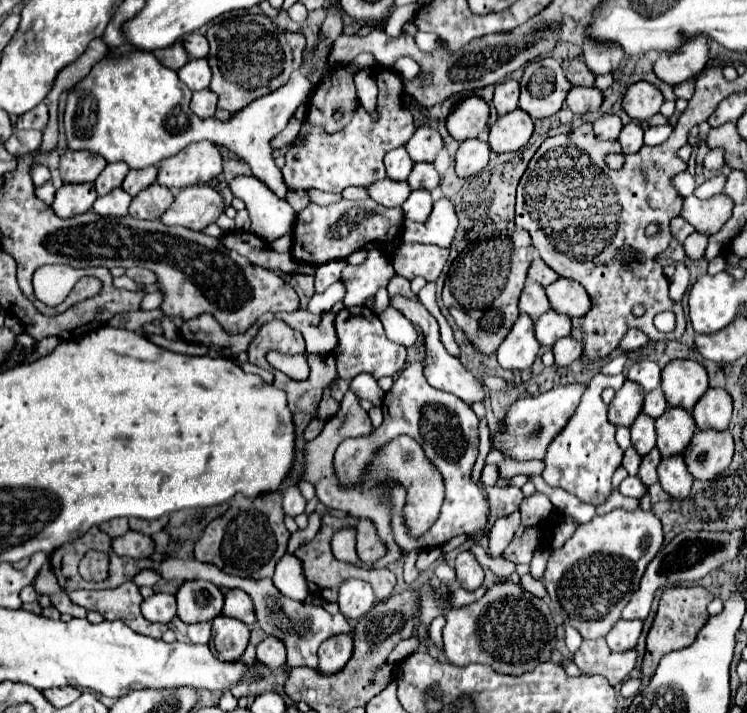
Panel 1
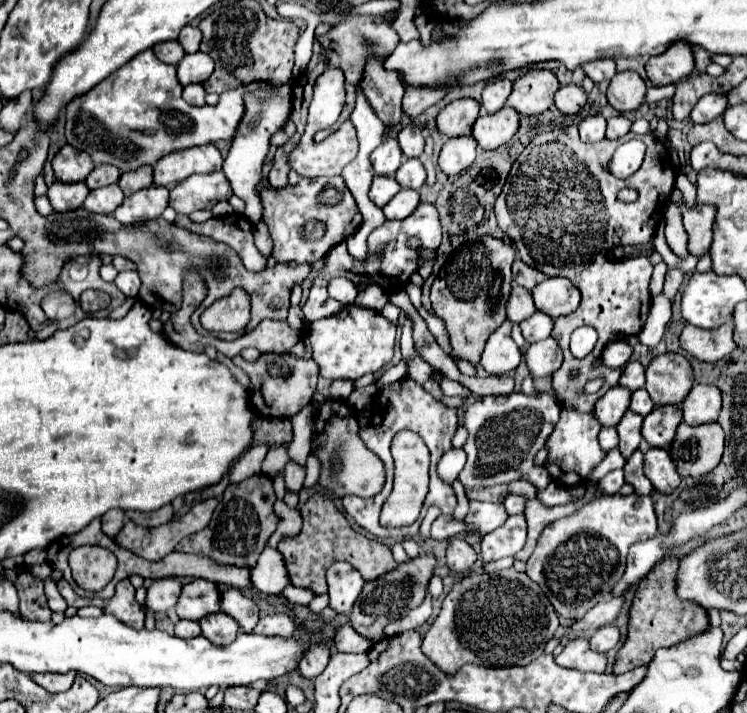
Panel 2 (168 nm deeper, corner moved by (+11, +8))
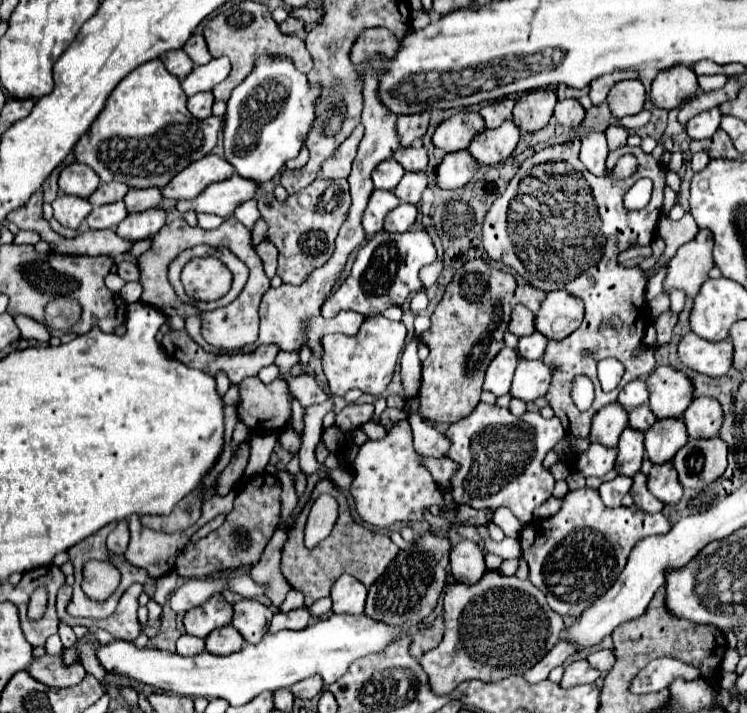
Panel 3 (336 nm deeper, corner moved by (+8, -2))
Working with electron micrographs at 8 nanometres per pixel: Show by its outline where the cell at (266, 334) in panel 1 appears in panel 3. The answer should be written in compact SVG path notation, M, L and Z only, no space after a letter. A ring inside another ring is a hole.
M247 378L239 384L239 422L249 430L279 430L291 418L291 394L285 380L263 384L259 378Z

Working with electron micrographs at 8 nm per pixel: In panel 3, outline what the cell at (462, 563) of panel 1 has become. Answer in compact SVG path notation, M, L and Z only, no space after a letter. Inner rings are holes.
M461 540L451 550L451 574L457 582L475 584L485 574L485 570L487 568L483 560L483 550L475 542Z

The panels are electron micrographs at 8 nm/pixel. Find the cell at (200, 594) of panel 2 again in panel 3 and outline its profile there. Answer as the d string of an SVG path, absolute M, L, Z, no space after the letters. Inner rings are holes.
M215 596L207 600L203 606L189 610L183 618L183 624L187 634L205 638L209 632L231 624L231 618L233 618L233 606L223 596Z

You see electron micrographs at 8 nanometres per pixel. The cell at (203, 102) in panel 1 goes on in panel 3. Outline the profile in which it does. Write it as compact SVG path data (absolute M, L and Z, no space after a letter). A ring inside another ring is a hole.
M203 92L203 94L195 94L189 98L189 112L195 118L209 118L211 116L211 106L213 106L213 94L211 92Z

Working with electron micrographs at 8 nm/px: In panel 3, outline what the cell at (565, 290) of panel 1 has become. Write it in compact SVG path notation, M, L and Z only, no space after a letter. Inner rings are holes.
M565 290L549 292L535 316L535 330L549 340L563 340L579 328L581 320L583 302L579 298L567 294Z

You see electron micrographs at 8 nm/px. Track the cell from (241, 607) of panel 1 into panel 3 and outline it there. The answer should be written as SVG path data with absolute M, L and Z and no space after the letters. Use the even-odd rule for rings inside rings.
M241 600L233 606L233 610L235 610L235 616L231 624L239 630L239 634L251 644L261 642L261 638L269 630L273 612L257 600Z

